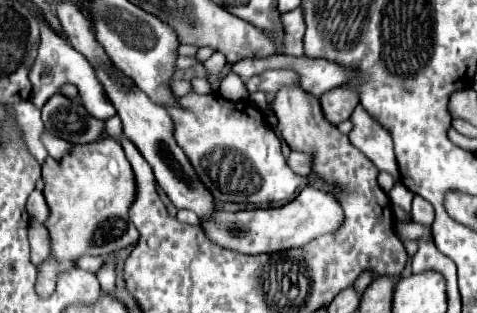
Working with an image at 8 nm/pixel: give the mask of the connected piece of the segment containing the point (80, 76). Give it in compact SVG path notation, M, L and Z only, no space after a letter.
M39 17L39 21L41 21L41 47L39 47L39 55L37 55L35 65L33 65L33 69L31 69L31 75L29 75L29 77L31 77L31 83L33 83L33 91L31 91L31 99L29 99L29 101L31 101L37 109L41 109L41 107L45 105L45 101L47 101L55 91L61 89L63 83L73 83L73 85L79 89L79 95L81 95L81 101L83 101L85 109L87 109L93 117L97 117L97 119L101 119L101 121L113 117L113 115L115 115L115 107L111 105L111 101L107 99L107 95L105 95L101 83L97 81L95 71L91 69L91 63L89 63L79 51L75 51L75 49L69 45L67 39L59 37L57 33L53 33L53 29L49 29L49 25L45 25L41 17Z

